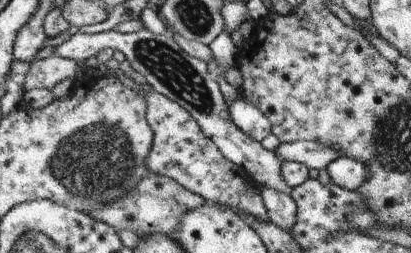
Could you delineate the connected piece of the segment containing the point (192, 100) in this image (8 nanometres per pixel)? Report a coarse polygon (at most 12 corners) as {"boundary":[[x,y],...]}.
{"boundary":[[169,30],[77,32],[54,56],[122,53],[256,186],[290,194],[281,161],[235,127],[206,64]]}

